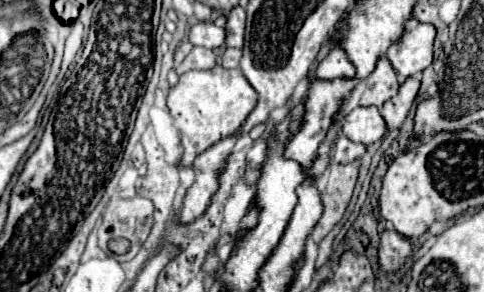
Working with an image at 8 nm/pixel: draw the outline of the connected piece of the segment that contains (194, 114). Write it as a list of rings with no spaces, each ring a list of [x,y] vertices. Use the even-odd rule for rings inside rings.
[[[215,65],[207,71],[187,71],[181,75],[179,83],[167,97],[167,107],[175,119],[175,127],[181,131],[181,143],[185,149],[181,163],[191,167],[199,153],[209,149],[219,139],[237,133],[255,103],[257,91],[239,69],[223,69],[221,65]]]

